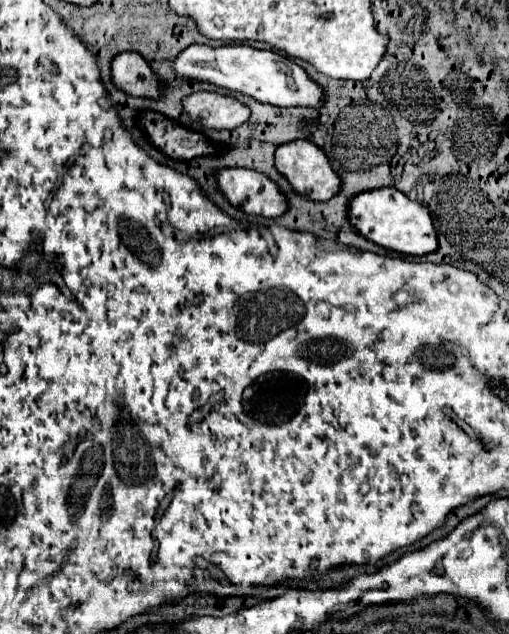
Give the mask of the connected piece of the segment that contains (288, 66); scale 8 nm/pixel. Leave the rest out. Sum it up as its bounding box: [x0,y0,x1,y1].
[172,44,322,108]

